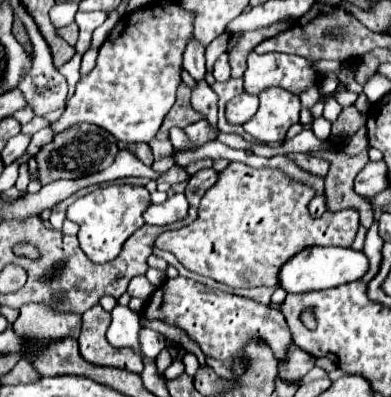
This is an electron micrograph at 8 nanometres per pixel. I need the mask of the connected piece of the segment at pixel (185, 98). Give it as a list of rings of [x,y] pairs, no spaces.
[[[180,85],[178,87],[178,97],[176,97],[176,103],[174,107],[168,111],[162,127],[160,127],[160,133],[158,133],[158,139],[168,139],[168,131],[170,127],[186,127],[188,123],[194,123],[194,121],[200,121],[202,115],[198,115],[192,107],[190,107],[190,89],[188,85]]]

